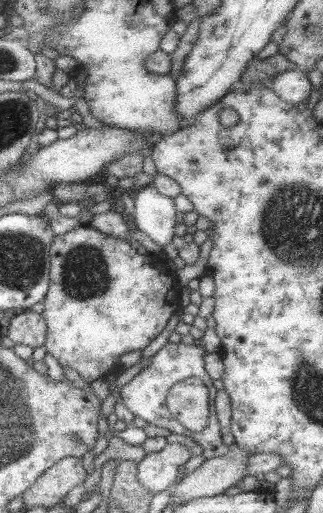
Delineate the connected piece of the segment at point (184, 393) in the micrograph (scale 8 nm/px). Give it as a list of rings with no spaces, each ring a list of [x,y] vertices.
[[[192,377],[179,382],[168,397],[176,418],[194,433],[207,429],[212,418],[210,388],[203,378]]]

